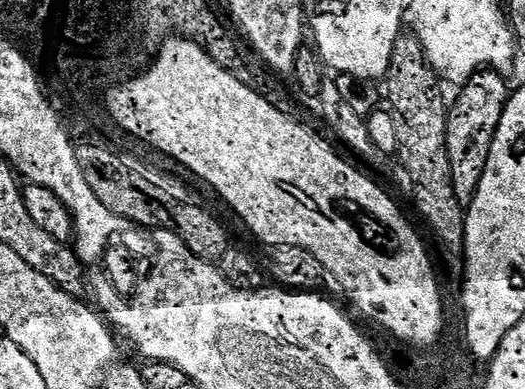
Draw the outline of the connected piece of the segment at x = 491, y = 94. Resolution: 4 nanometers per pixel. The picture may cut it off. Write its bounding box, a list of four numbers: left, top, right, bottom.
[446,68,508,200]

